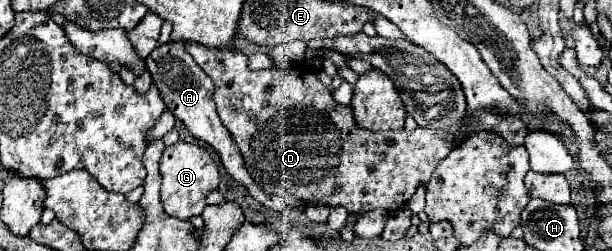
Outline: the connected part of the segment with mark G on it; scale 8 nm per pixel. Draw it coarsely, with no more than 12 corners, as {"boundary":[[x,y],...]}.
{"boundary":[[188,142],[162,154],[162,204],[188,220],[202,214],[220,176]]}

